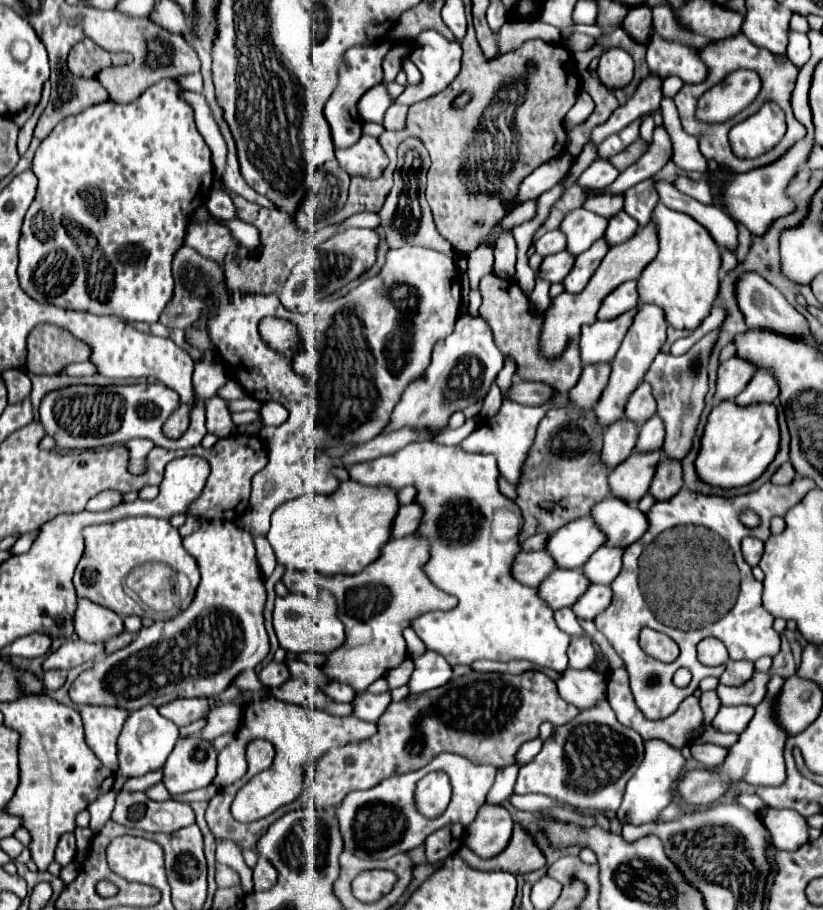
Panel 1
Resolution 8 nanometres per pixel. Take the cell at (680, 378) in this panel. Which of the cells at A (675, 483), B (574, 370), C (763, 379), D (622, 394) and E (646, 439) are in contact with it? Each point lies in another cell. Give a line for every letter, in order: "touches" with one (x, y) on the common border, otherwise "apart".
A: touches (670, 459)
B: apart
C: apart
D: touches (649, 365)
E: touches (664, 428)

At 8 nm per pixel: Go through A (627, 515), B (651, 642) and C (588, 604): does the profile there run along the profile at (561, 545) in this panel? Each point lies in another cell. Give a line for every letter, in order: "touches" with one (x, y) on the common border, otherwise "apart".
A: touches (599, 528)
B: apart
C: apart

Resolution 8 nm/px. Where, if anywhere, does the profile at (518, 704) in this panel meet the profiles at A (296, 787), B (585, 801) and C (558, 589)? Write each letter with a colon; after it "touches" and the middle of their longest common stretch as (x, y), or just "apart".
A: touches (347, 743)
B: touches (569, 721)
C: apart

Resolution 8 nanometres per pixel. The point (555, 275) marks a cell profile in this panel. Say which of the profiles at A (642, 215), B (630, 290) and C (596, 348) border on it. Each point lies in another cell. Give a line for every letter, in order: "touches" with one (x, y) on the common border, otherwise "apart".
A: apart
B: apart
C: apart

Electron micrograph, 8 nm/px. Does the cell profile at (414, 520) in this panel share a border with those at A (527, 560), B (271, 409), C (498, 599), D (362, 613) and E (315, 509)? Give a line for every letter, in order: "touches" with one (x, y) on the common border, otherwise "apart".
A: apart
B: apart
C: touches (422, 514)
D: touches (404, 536)
E: touches (393, 521)

